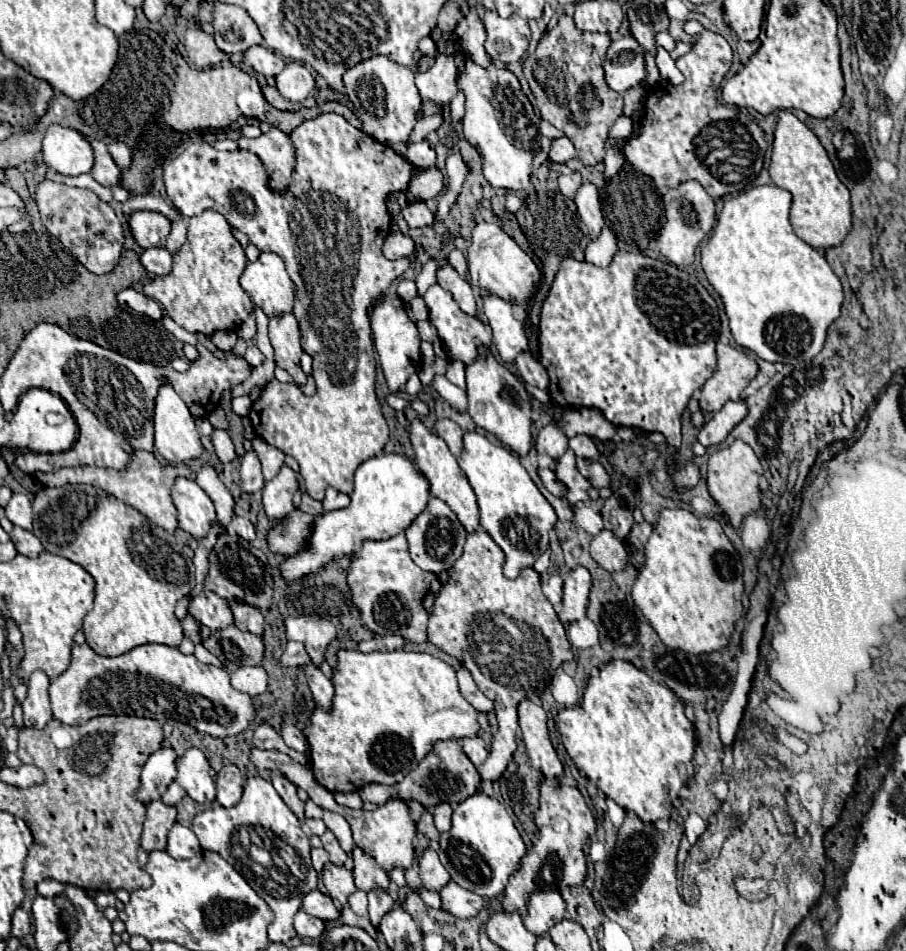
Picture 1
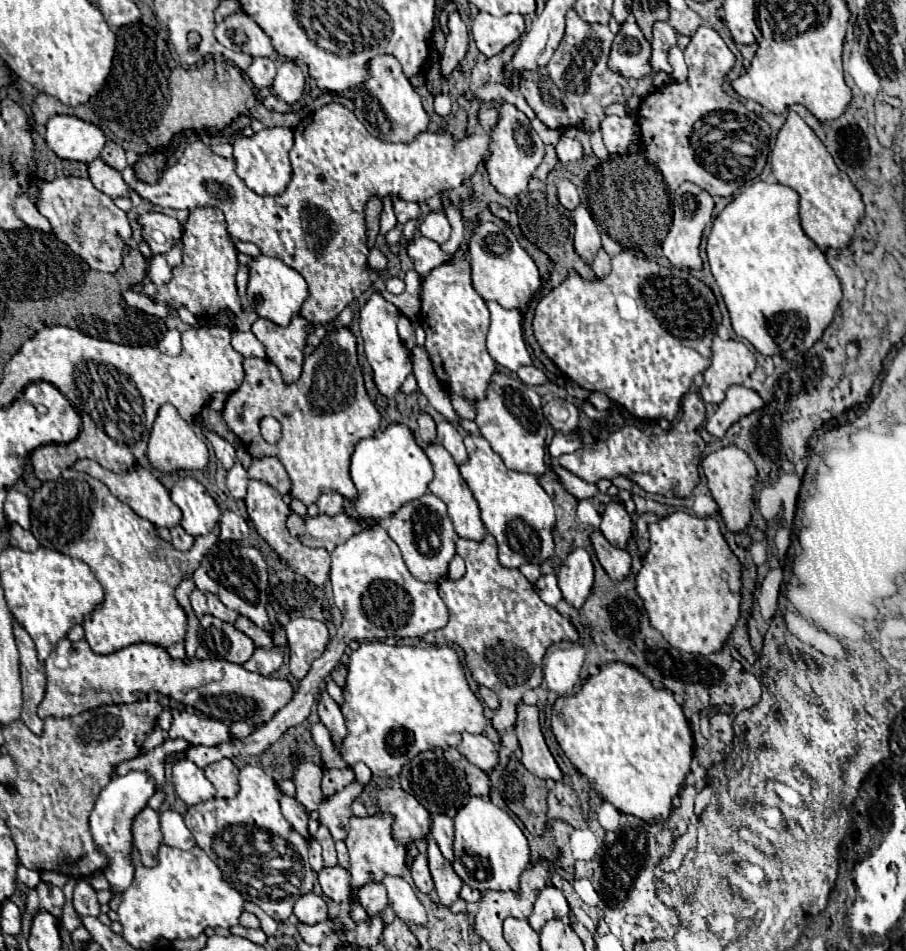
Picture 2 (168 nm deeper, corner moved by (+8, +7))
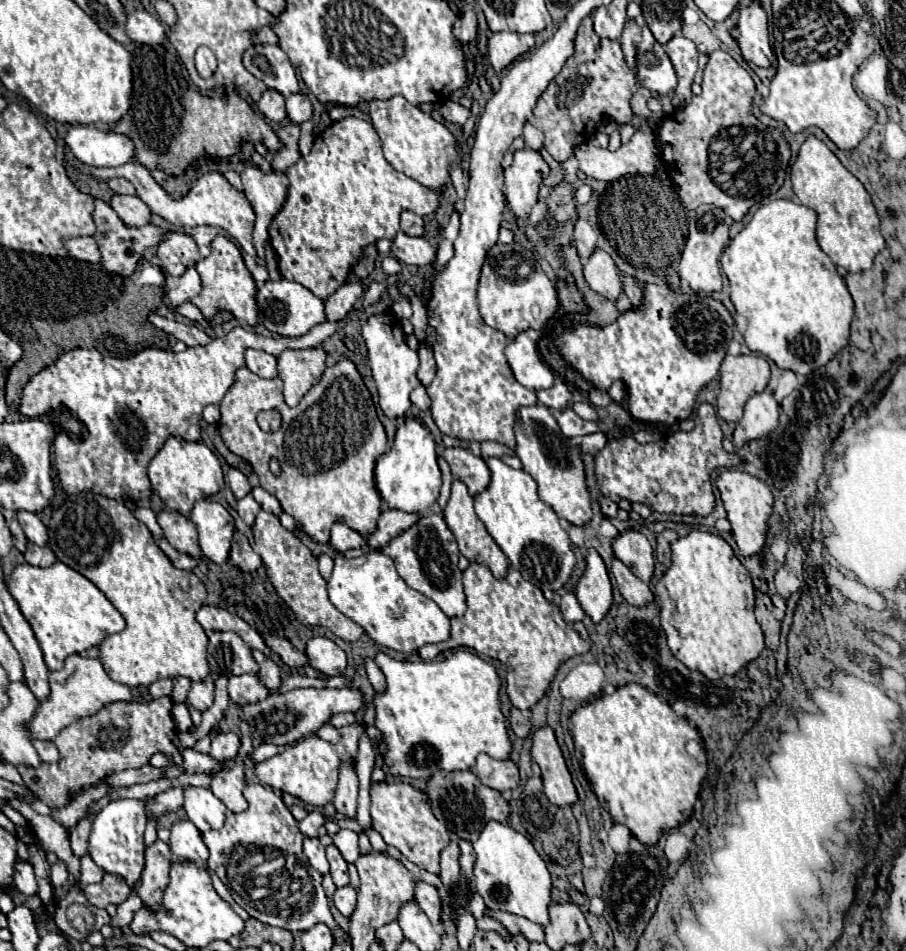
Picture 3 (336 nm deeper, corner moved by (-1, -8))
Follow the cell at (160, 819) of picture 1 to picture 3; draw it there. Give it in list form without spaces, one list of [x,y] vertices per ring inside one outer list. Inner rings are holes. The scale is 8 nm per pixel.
[[[156,841],[146,849],[146,865],[142,871],[142,887],[138,889],[138,897],[142,899],[148,911],[158,911],[162,903],[164,887],[168,885],[170,861],[172,853],[164,841]]]

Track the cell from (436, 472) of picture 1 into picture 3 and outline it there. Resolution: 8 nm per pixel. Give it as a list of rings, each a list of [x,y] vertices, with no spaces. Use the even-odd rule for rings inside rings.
[[[454,481],[452,483],[452,495],[448,499],[448,505],[444,509],[444,519],[450,527],[450,531],[456,537],[458,549],[460,553],[468,559],[468,561],[476,561],[480,565],[486,565],[492,575],[496,579],[504,579],[508,573],[508,557],[500,551],[500,547],[496,547],[496,543],[492,543],[492,537],[488,535],[488,531],[484,531],[484,525],[480,523],[480,519],[476,519],[476,511],[474,511],[474,497],[468,493],[468,489],[464,487],[464,483]]]

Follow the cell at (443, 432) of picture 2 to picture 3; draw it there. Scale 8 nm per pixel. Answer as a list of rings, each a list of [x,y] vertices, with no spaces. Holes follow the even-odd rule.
[[[452,447],[444,449],[442,457],[450,465],[452,479],[462,481],[472,495],[480,495],[490,485],[490,469],[482,457],[474,457],[470,449]]]

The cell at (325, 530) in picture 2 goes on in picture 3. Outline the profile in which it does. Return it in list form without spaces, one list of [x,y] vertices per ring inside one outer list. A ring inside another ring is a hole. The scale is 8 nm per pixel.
[[[384,509],[378,519],[378,529],[372,535],[366,535],[366,541],[370,547],[378,549],[388,545],[392,539],[396,539],[402,531],[410,529],[420,521],[420,513],[406,513],[400,509]]]

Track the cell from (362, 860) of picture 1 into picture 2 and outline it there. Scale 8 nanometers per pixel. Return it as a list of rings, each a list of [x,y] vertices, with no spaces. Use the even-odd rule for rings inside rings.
[[[367,882],[365,886],[361,886],[355,892],[357,900],[361,902],[361,906],[367,910],[369,916],[373,916],[375,912],[383,912],[387,906],[387,890],[383,888],[381,882]]]

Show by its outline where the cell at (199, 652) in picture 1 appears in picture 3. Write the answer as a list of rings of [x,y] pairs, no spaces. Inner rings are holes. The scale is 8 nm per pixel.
[[[208,675],[208,679],[200,681],[200,683],[192,683],[186,703],[192,705],[194,709],[198,709],[200,713],[204,713],[208,707],[212,707],[214,701],[214,677]]]

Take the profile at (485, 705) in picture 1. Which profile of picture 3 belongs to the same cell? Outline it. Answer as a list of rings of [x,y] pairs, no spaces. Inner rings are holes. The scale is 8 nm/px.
[[[510,709],[510,727],[518,737],[528,737],[532,731],[530,719],[520,711],[520,709]]]

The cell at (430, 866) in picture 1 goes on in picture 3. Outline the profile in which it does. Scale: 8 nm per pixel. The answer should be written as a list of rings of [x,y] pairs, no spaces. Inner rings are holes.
[[[416,881],[416,891],[414,891],[414,901],[420,905],[420,909],[426,913],[430,923],[440,921],[440,911],[442,911],[442,901],[434,885],[428,885],[424,881]]]

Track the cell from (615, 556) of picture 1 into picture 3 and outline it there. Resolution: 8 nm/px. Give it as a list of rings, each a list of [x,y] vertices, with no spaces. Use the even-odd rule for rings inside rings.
[[[620,559],[612,561],[612,573],[614,573],[614,579],[618,583],[618,589],[620,589],[622,597],[630,605],[646,607],[654,601],[654,595],[652,595],[650,587],[642,579],[638,579]]]

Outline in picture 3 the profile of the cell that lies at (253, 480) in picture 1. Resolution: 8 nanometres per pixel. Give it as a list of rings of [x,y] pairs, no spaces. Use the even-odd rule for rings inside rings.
[[[246,495],[244,499],[238,501],[236,511],[238,511],[238,515],[242,517],[242,521],[244,521],[248,527],[252,527],[252,525],[254,525],[254,519],[256,519],[256,513],[260,511],[260,505],[254,501],[252,495]]]

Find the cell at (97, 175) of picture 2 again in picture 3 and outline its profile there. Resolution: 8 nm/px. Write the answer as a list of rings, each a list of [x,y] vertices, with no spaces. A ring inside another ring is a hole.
[[[114,195],[112,197],[112,209],[130,227],[142,227],[142,225],[150,223],[150,209],[140,197]]]

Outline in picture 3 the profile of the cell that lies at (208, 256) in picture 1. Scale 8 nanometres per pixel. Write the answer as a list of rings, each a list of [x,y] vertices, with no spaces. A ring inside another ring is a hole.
[[[216,237],[212,241],[210,257],[202,259],[196,265],[202,277],[202,291],[192,299],[192,303],[204,313],[206,319],[212,319],[220,309],[234,313],[236,321],[254,327],[258,323],[258,307],[256,307],[256,283],[250,271],[244,265],[240,249],[226,237]]]

